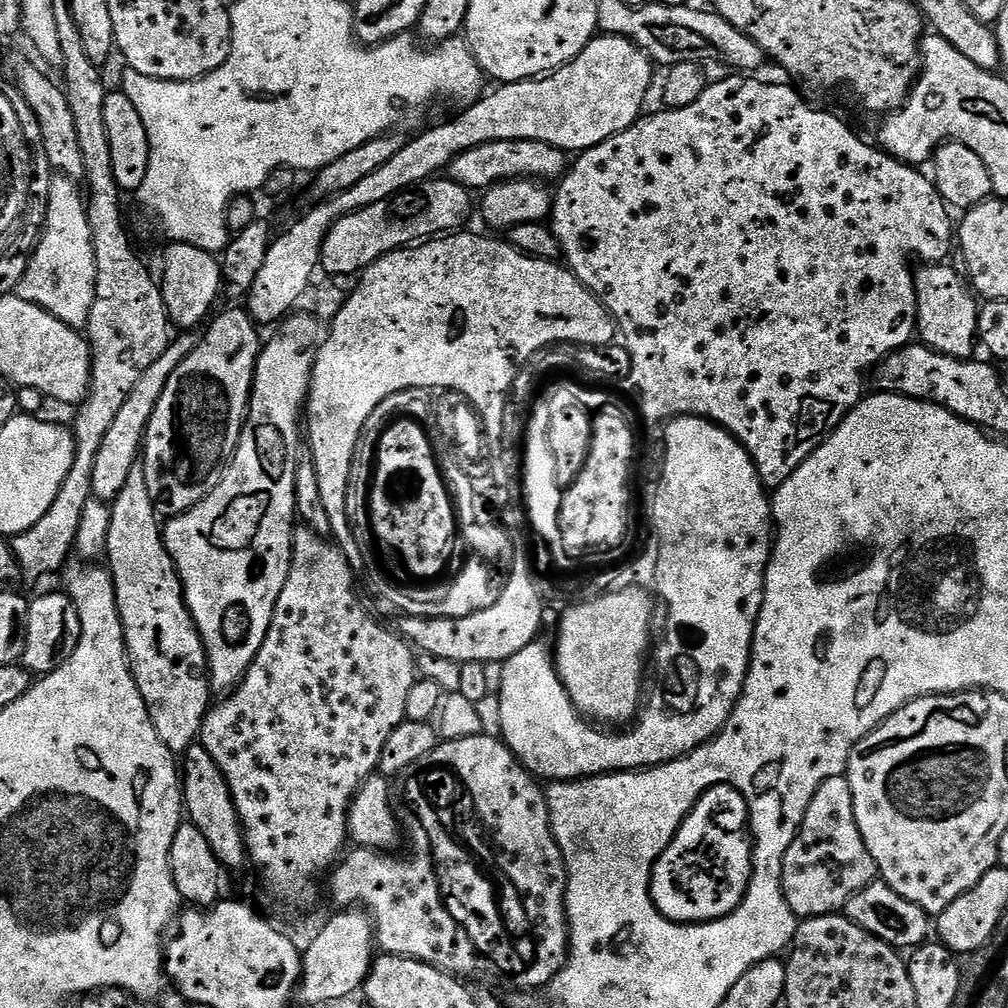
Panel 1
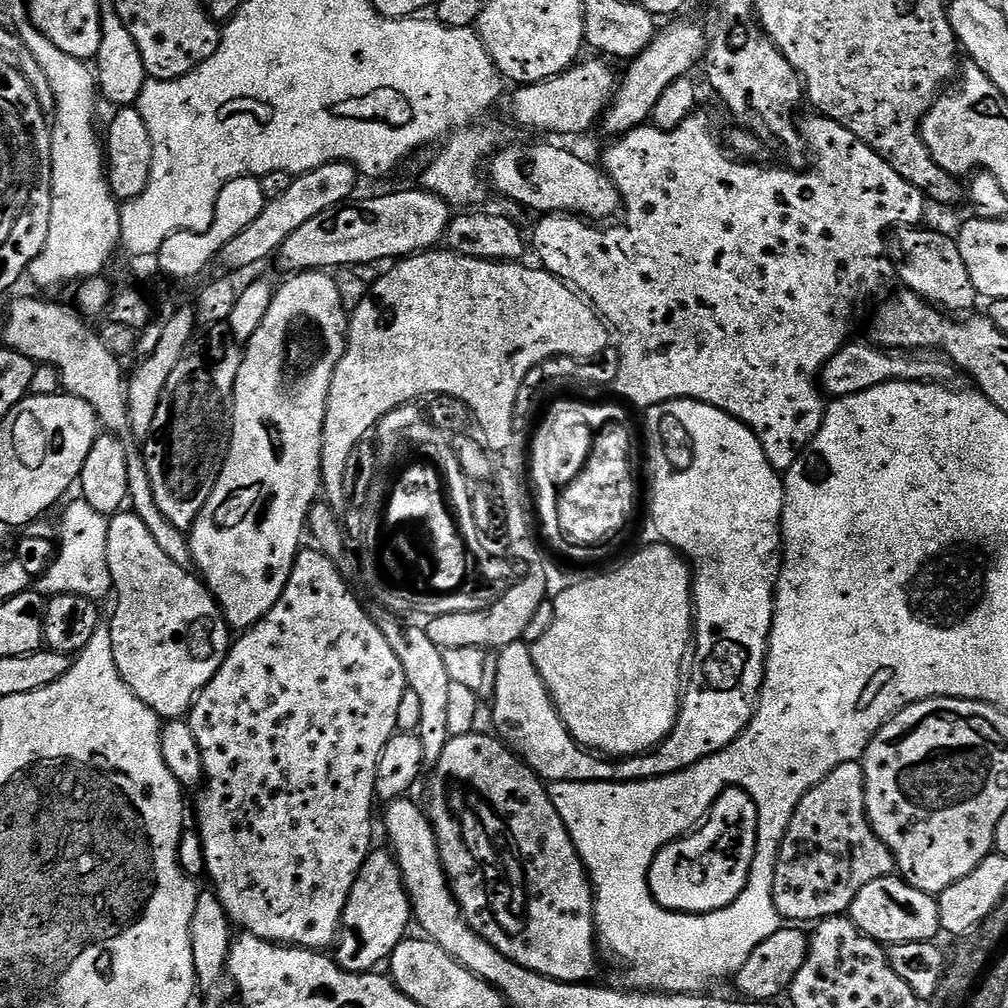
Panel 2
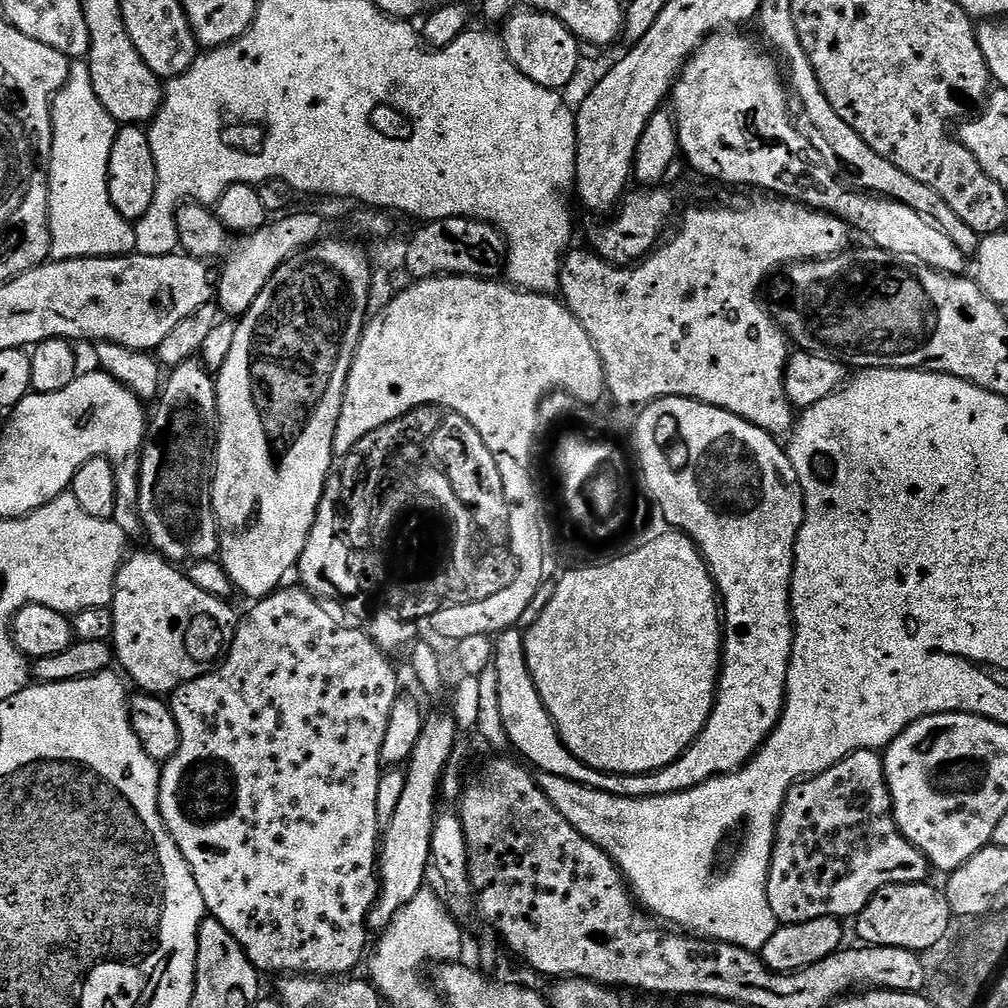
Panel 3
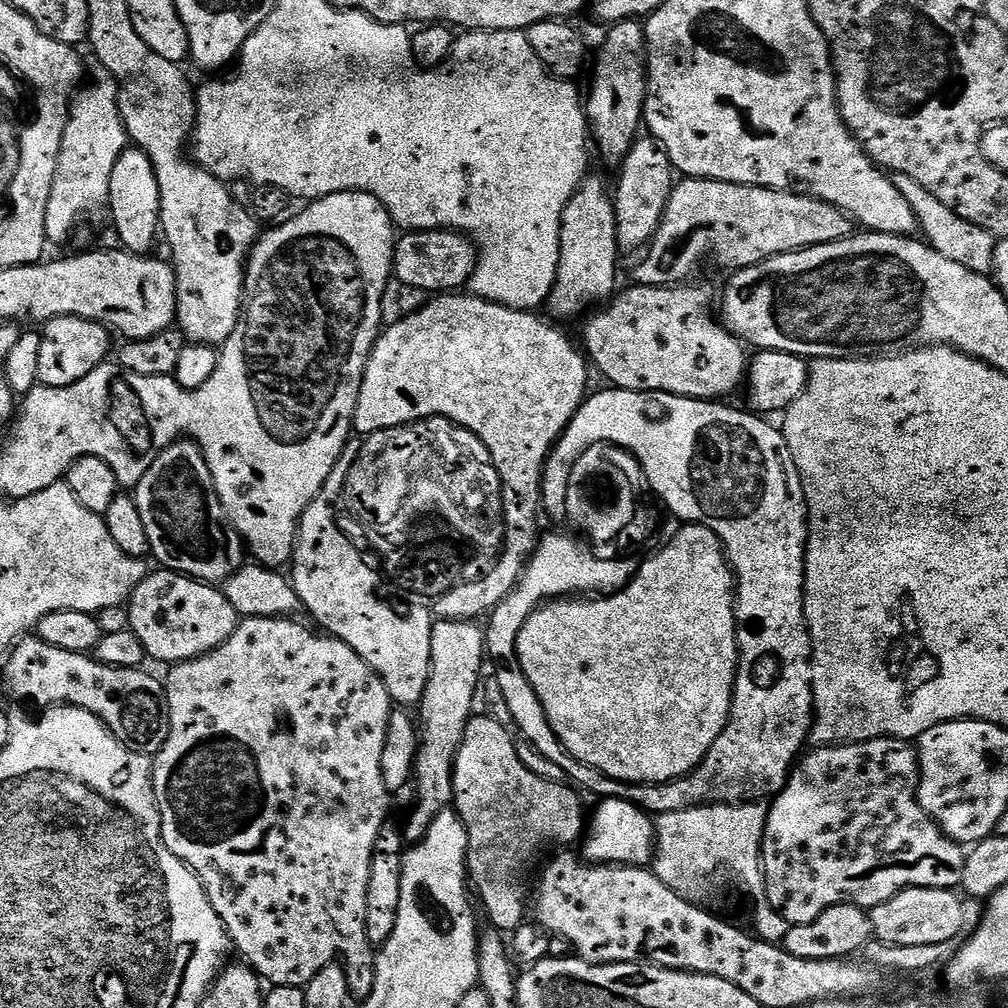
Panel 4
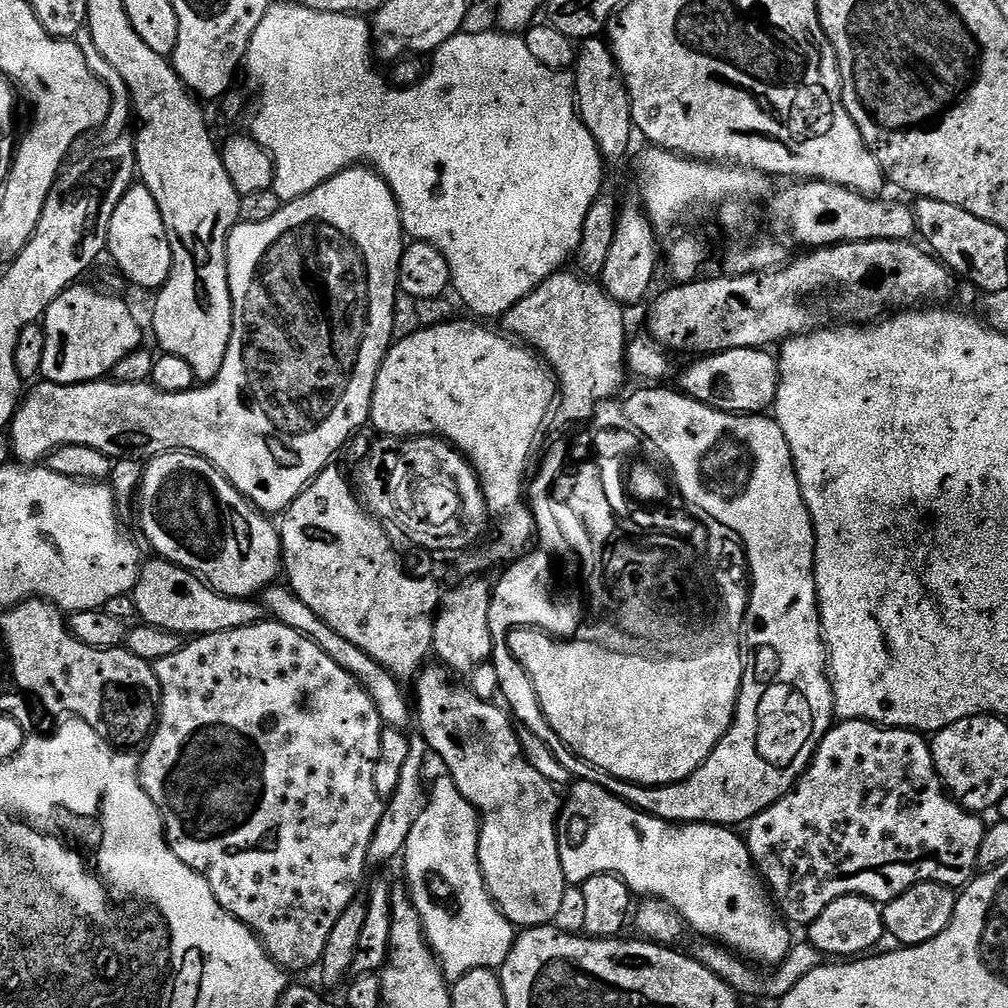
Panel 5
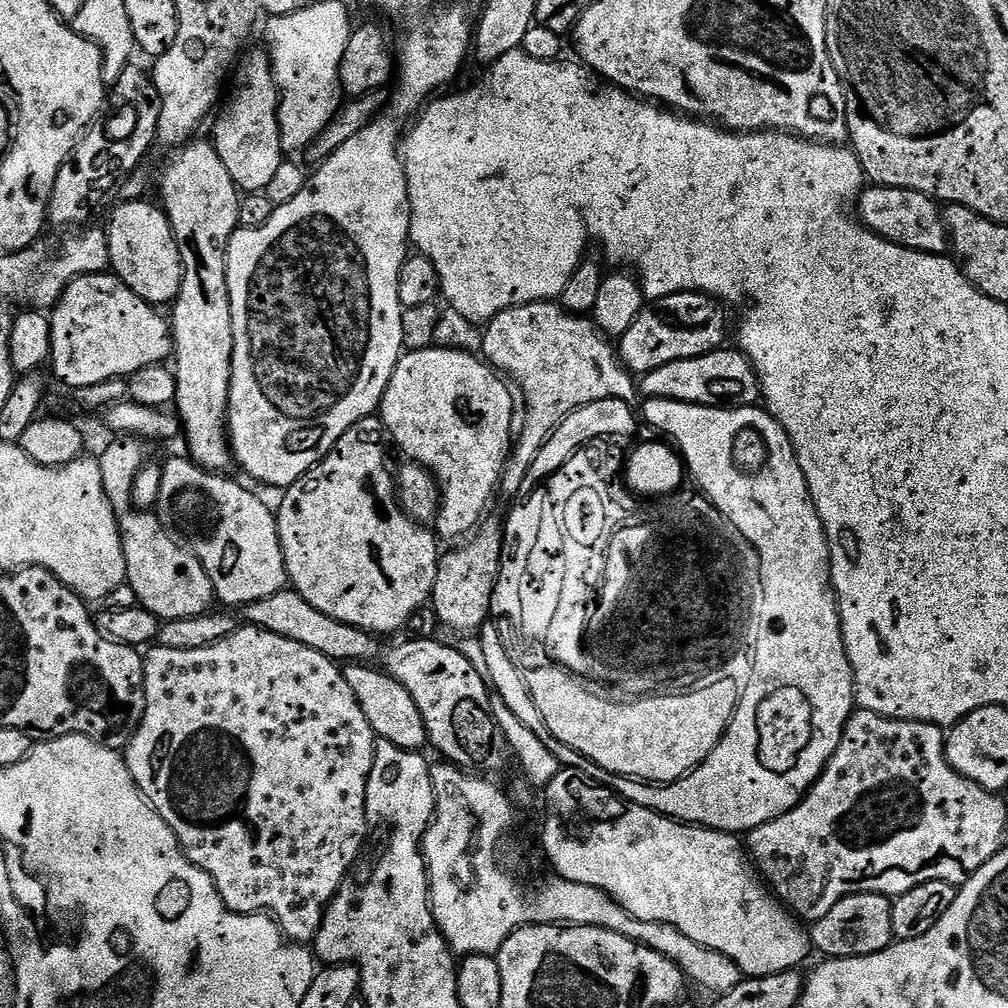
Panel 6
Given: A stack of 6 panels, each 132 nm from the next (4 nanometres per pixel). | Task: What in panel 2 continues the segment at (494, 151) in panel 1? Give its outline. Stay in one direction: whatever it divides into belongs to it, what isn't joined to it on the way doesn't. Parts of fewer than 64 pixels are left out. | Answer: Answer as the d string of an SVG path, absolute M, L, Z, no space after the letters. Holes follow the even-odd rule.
M512 144L502 148L491 157L487 168L493 186L506 199L517 200L535 214L579 214L592 222L607 221L607 216L621 211L620 191L607 172L575 156L570 149L556 144Z

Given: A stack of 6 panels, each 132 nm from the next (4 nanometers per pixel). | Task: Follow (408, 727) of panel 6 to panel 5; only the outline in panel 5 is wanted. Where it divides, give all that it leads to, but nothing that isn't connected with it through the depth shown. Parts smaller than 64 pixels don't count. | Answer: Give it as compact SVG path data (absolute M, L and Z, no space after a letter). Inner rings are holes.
M280 582L268 585L262 593L262 608L267 615L268 612L272 615L269 617L275 623L285 624L298 630L298 634L310 638L321 650L330 654L330 658L334 658L334 662L338 662L338 666L342 666L342 670L349 672L364 687L366 694L370 694L381 721L387 727L407 729L408 716L410 720L410 700L409 697L408 700L404 697L404 692L400 689L403 688L401 681L391 676L385 668L378 662L374 662L362 650L358 650L358 646L354 646L354 642L346 642L346 638L342 638L342 634L338 634L326 622L322 622L318 618L318 614L314 614L314 610L310 610L310 606L306 606L306 602L298 599L291 588Z

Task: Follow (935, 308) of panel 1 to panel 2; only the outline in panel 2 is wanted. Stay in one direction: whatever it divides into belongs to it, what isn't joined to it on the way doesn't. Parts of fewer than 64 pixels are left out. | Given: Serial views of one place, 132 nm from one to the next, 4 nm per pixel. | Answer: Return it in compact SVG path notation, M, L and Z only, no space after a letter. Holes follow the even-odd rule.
M924 226L901 228L891 237L890 259L898 276L904 279L903 287L907 291L918 293L923 300L948 314L973 311L978 293L968 277L966 262L962 262L959 243L953 237L951 240L940 232L927 232Z

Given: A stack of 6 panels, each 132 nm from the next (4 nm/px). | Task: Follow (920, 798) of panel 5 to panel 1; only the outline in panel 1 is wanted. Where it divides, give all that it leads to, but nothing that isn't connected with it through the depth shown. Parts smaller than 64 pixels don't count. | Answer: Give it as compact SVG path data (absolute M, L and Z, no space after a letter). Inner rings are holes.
M844 776L824 780L822 786L818 786L806 810L806 818L802 818L802 826L794 842L790 842L790 850L786 850L786 858L782 866L782 890L790 910L798 918L839 913L853 894L873 883L877 876L876 863L874 858L870 858L870 850L866 850L866 842L854 818L854 798L850 794L850 782Z

